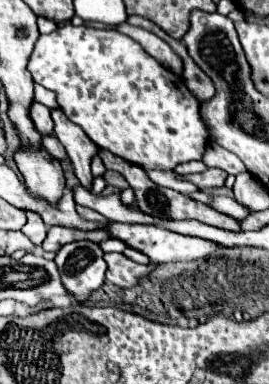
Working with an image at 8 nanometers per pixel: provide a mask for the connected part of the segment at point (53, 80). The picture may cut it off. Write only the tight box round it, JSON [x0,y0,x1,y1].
[28,25,210,171]

